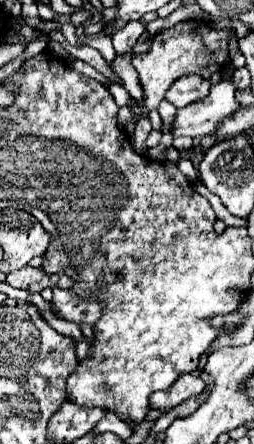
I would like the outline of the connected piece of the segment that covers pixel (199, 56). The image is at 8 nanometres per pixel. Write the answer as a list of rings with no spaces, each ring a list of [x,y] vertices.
[[[185,20],[177,22],[169,30],[161,30],[153,36],[151,50],[145,54],[133,56],[133,66],[139,72],[141,86],[145,90],[143,106],[147,110],[155,110],[159,102],[165,98],[167,88],[185,74],[201,74],[203,78],[209,78],[213,70],[219,70],[229,60],[229,38],[233,36],[233,28],[215,30],[203,20]]]

